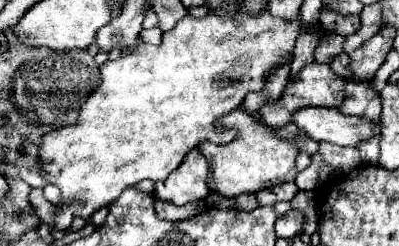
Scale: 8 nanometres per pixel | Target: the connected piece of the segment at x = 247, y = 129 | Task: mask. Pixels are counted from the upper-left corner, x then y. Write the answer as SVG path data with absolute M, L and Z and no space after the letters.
M236 109L228 113L226 117L220 117L216 125L236 129L238 137L226 145L216 145L216 143L206 143L206 141L198 145L198 149L204 153L210 165L210 173L208 173L210 191L220 193L224 197L236 197L242 193L256 193L272 185L294 181L296 177L294 161L299 154L296 143L276 137L270 127L256 123L242 109Z

